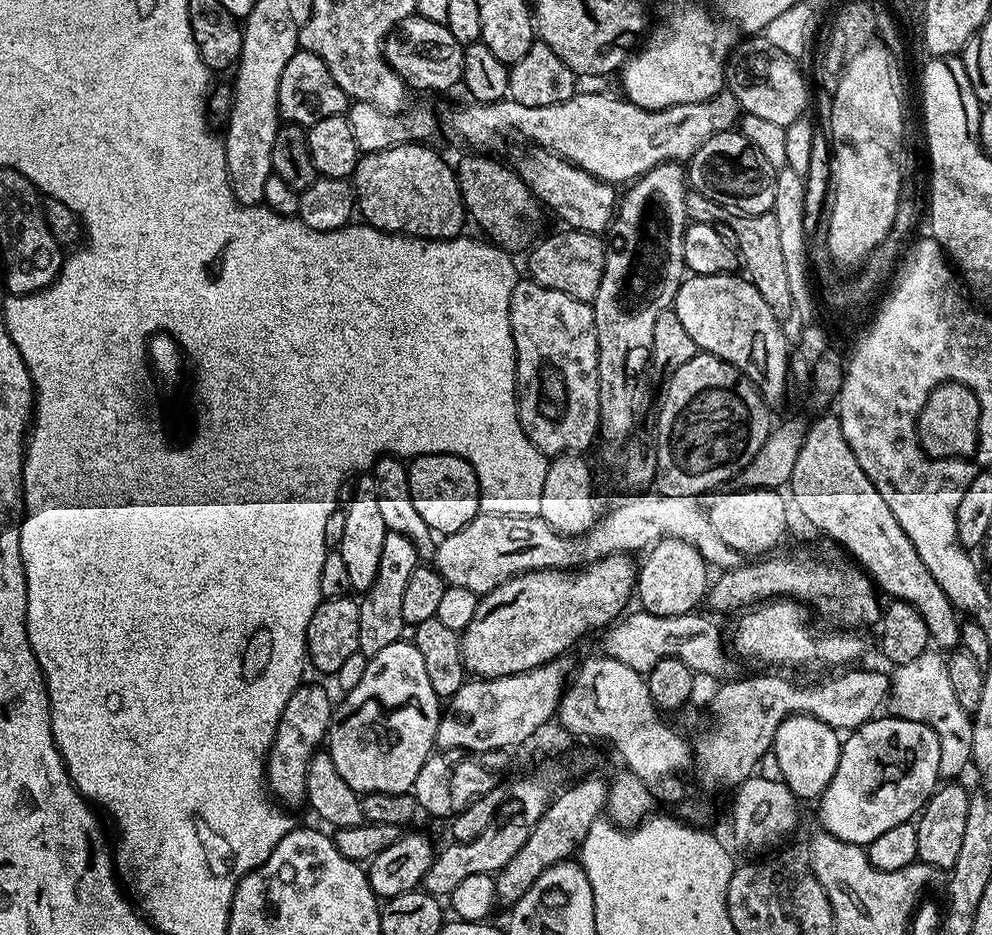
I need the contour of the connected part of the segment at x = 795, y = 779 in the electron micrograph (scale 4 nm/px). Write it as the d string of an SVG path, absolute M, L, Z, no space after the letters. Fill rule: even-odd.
M788 716L778 726L778 734L774 734L771 755L776 756L776 768L779 779L784 782L797 801L815 801L830 786L830 778L834 778L834 770L838 770L838 758L842 743L837 729L826 726L826 722L818 722L813 716Z

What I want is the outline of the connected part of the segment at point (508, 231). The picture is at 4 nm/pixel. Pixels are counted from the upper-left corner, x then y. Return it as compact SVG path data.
M468 154L455 165L456 181L462 194L465 213L485 232L491 243L509 254L523 253L537 243L540 232L542 205L515 167L507 168L492 154Z

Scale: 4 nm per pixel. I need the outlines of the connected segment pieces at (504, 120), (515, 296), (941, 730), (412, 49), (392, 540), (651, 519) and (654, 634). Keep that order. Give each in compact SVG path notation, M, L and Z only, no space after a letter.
M722 90L717 96L711 96L708 100L702 102L686 102L685 104L675 104L669 108L643 108L637 104L631 104L627 98L619 98L615 100L612 96L603 96L600 92L584 92L570 97L566 102L555 104L554 106L522 106L518 102L514 102L511 98L505 98L494 102L493 104L469 103L469 108L460 108L452 116L452 128L456 131L456 136L460 140L465 140L472 150L492 150L495 144L500 144L507 138L511 132L517 132L524 140L529 140L529 145L537 148L545 148L548 152L553 152L556 156L561 156L563 160L568 160L571 164L576 164L582 170L586 170L591 176L596 176L600 180L605 180L607 184L613 186L624 186L629 182L637 180L639 176L645 176L654 166L659 164L671 164L673 162L687 162L692 159L692 155L702 147L706 142L710 142L710 138L714 138L717 132L730 132L737 127L738 121L742 115L742 109L735 97L728 90Z
M520 278L510 294L510 330L516 351L516 416L526 438L549 458L587 453L600 427L598 338L591 303Z
M924 651L912 662L895 665L891 669L886 708L891 715L898 718L930 726L930 730L934 730L934 734L938 736L940 780L956 782L961 779L960 775L972 764L974 726L970 713L962 710L958 697L954 695L950 674L946 674L945 657L939 651Z
M418 15L407 16L407 18L397 24L392 29L392 33L384 40L384 57L386 62L394 71L404 79L405 85L409 89L417 88L420 92L444 92L447 88L452 88L463 81L462 66L464 65L465 45L458 42L458 38L454 38L454 34L450 34L450 30L445 24L438 22L430 22L426 18Z
M390 532L382 542L382 555L378 562L378 575L374 577L374 586L359 597L360 613L358 614L358 642L360 643L359 655L371 658L378 654L378 650L386 650L395 640L405 635L406 625L402 618L402 597L406 595L406 586L410 582L410 574L421 567L422 557L406 538L406 534Z
M655 490L645 491L643 494L632 494L621 504L613 506L608 513L601 515L596 525L586 530L580 536L564 536L550 522L546 522L540 516L503 516L502 514L490 514L481 512L480 515L470 521L462 530L450 532L439 537L434 557L434 567L444 579L445 585L462 590L470 590L477 594L493 592L502 582L506 582L515 576L521 576L524 572L540 572L543 568L562 568L576 570L581 566L593 564L607 556L617 554L637 554L657 544L659 540L685 540L702 554L704 561L709 566L727 570L737 568L742 557L734 546L726 546L726 542L714 530L714 522L710 522L707 507L701 506L695 496L662 496Z
M636 610L633 616L625 615L603 633L603 651L618 662L630 666L630 670L641 674L647 674L651 668L658 666L662 658L678 658L690 666L693 674L701 677L720 676L728 668L726 640L725 637L724 640L720 637L720 628L711 620L713 617L699 616L700 614L693 610L677 616L659 616Z

